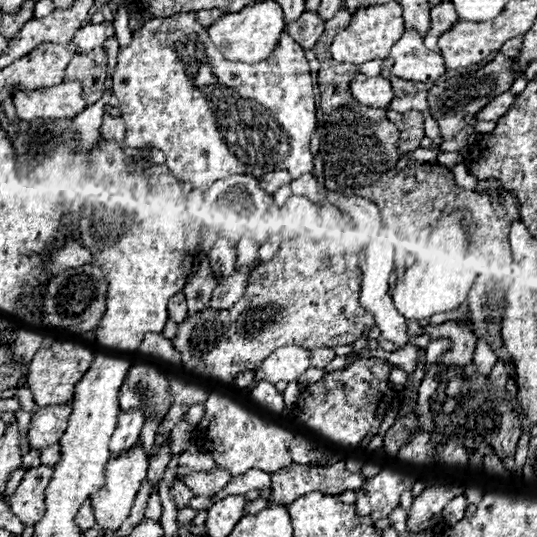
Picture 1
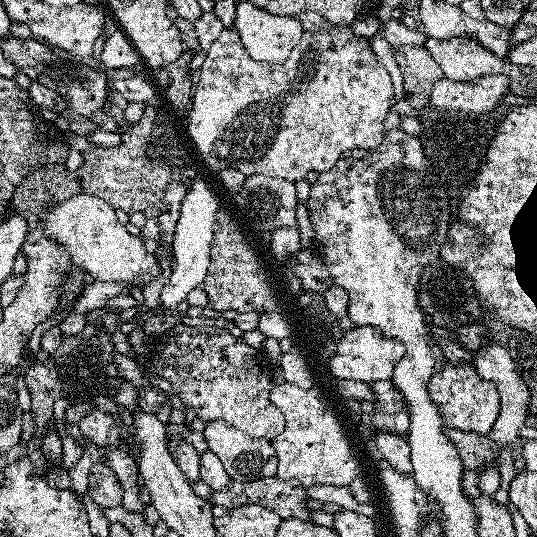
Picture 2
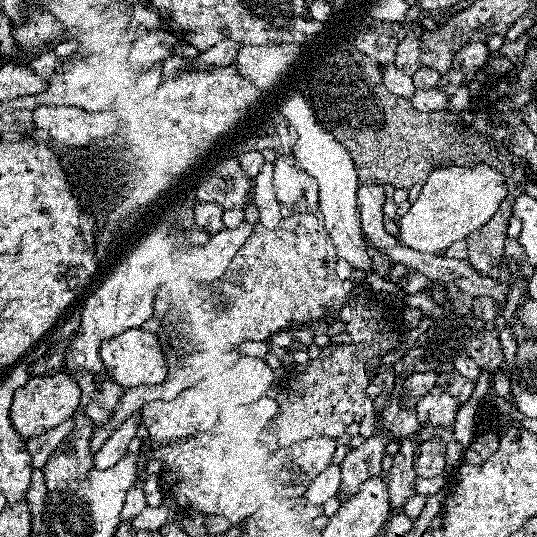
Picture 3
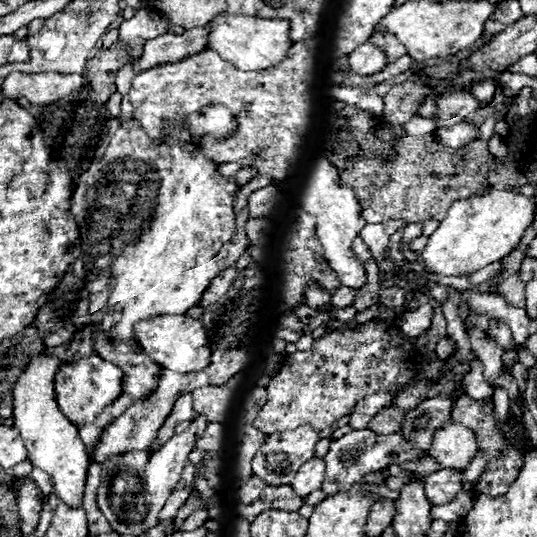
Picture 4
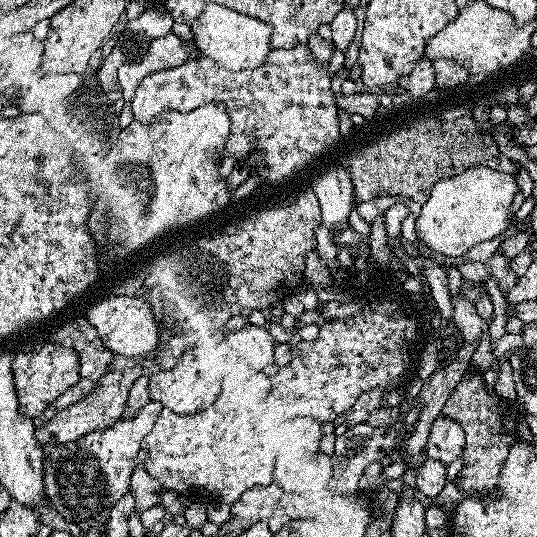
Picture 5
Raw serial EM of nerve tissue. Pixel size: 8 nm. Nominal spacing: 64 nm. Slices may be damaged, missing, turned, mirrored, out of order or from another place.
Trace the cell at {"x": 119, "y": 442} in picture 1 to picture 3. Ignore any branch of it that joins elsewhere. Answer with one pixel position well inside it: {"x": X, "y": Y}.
{"x": 115, "y": 451}

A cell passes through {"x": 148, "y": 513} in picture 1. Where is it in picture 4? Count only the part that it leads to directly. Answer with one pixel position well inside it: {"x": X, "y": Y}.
{"x": 197, "y": 519}

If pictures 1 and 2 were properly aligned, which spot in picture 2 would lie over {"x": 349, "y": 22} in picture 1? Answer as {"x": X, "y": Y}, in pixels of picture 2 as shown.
{"x": 164, "y": 19}

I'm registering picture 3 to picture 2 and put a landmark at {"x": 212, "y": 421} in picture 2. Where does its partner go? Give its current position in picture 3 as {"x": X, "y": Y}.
{"x": 333, "y": 432}

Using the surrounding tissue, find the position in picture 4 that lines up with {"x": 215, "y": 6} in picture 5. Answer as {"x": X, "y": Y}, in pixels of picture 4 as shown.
{"x": 222, "y": 10}

